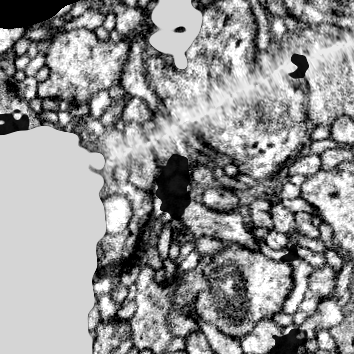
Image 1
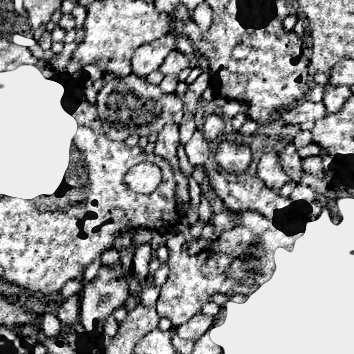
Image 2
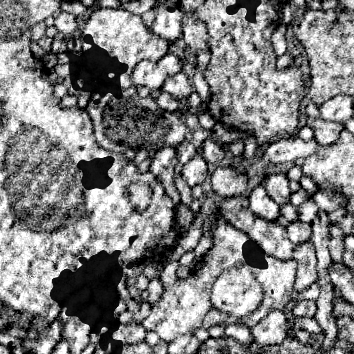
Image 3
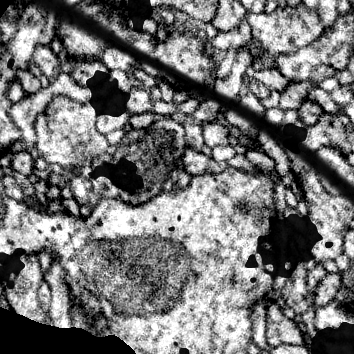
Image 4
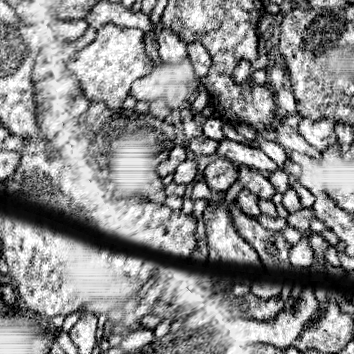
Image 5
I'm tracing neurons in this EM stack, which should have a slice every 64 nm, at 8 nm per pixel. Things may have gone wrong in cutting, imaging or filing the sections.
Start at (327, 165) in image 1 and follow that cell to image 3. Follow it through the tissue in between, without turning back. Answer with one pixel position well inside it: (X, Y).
(327, 134)

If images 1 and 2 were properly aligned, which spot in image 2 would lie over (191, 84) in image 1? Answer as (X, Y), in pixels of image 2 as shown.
(221, 31)

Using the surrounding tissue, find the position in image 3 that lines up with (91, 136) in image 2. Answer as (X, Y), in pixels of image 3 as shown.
(84, 146)

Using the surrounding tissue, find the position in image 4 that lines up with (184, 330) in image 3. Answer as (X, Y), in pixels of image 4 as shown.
(343, 233)

